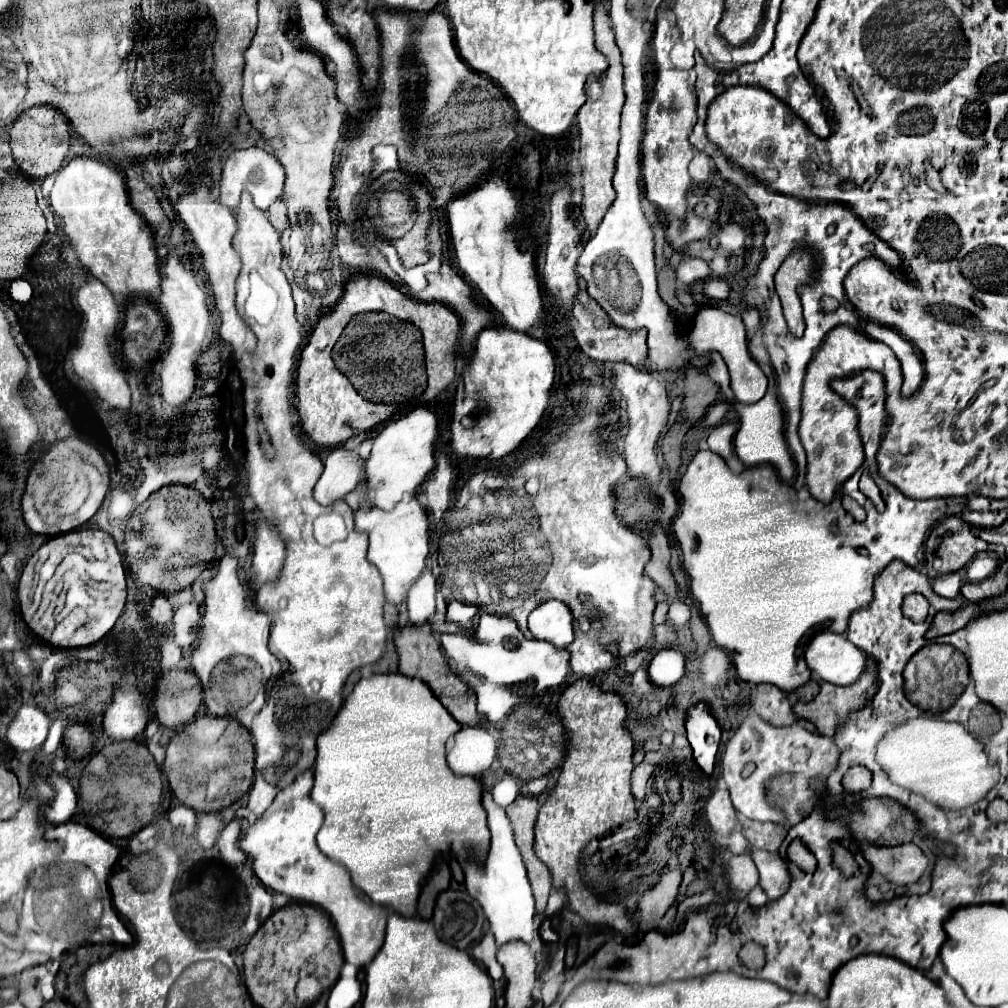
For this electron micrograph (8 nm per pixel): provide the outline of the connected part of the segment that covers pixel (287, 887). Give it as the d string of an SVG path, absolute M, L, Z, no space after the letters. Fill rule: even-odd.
M312 770L300 774L288 788L284 788L276 796L276 800L264 812L264 816L250 824L250 828L242 836L240 846L252 858L254 874L260 878L264 886L272 888L274 892L292 896L294 900L316 904L330 914L340 934L346 962L354 964L360 970L372 962L376 950L384 944L384 912L388 914L388 908L362 900L356 894L352 880L348 880L348 872L344 872L340 864L328 860L328 856L320 852L316 844L316 834L322 826L324 812L318 804L312 804L310 800L312 784Z

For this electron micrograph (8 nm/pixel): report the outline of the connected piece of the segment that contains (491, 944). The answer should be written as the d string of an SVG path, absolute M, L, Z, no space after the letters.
M490 932L484 934L484 938L482 938L476 946L470 948L470 954L472 954L478 962L484 964L486 972L490 974L490 978L492 978L494 982L498 982L498 980L504 976L502 966L500 966L498 960L496 960L496 952L498 952L498 946L496 946L496 942L492 940L492 934L490 934Z

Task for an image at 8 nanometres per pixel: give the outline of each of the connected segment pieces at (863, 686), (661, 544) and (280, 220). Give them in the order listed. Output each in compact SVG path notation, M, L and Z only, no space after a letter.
M868 658L868 660L866 660L866 670L864 670L864 674L858 678L858 682L854 682L854 684L850 684L850 686L836 686L836 684L818 680L818 684L820 684L818 696L816 696L812 702L796 702L796 704L794 704L794 712L796 712L800 718L804 718L804 720L808 720L810 724L814 724L820 734L826 734L828 738L832 738L834 732L836 732L838 722L844 720L846 716L850 716L852 712L862 710L862 708L866 706L866 702L874 696L876 684L878 684L878 674L876 674L876 670L878 670L876 660L874 660L874 658L872 658L872 660Z
M656 524L654 532L650 534L648 542L652 544L652 558L650 562L646 564L644 568L644 574L654 580L654 584L666 592L668 600L674 600L676 598L676 582L674 582L674 576L670 572L670 544L666 540L666 534L664 530L660 528L660 524Z
M284 194L268 208L268 218L272 222L272 226L282 234L288 226L290 226L290 220L288 220L288 210L286 210L286 200L284 200Z

